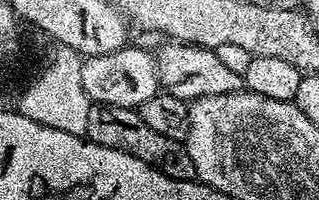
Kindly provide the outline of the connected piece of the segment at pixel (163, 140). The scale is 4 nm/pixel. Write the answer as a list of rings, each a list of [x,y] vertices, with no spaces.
[[[104,103],[94,104],[89,109],[86,138],[105,149],[117,149],[121,153],[129,153],[129,157],[137,157],[137,161],[145,161],[150,167],[165,173],[165,177],[173,177],[177,181],[195,179],[193,157],[189,157],[186,146],[180,140],[157,133],[139,116],[138,110]]]

